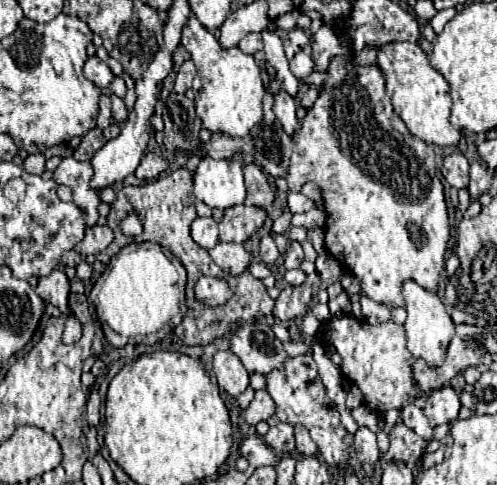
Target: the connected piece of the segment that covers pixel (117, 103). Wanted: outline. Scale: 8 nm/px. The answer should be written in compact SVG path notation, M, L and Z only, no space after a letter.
M111 94L111 114L113 114L113 120L117 124L123 124L127 120L127 114L129 114L125 108L125 102L115 94Z

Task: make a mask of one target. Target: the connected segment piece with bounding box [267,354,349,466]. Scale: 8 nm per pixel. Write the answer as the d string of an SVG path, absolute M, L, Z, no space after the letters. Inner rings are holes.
M301 354L295 358L289 358L281 370L271 370L267 374L267 392L273 398L277 410L275 416L281 422L287 424L301 424L311 432L313 442L319 448L319 454L329 466L347 466L347 448L343 444L345 428L339 422L339 412L333 408L333 402L329 400L325 386L317 374L317 364L311 354Z

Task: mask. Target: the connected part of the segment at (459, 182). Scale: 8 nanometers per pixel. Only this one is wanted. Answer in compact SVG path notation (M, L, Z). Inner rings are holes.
M455 152L451 156L445 156L441 174L453 188L467 188L469 184L469 162L461 152Z

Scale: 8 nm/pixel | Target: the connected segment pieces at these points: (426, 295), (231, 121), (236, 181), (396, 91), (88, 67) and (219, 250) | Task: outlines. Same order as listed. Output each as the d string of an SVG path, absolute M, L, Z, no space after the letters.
M407 280L403 284L403 298L405 298L405 308L407 308L407 320L405 320L405 334L407 334L407 348L415 358L427 360L429 366L439 366L443 364L447 344L455 334L455 324L445 310L441 298L435 292L425 290L413 280Z
M191 16L187 26L183 28L181 44L191 54L191 60L197 66L193 92L195 92L195 110L203 126L211 132L221 132L231 138L247 136L249 130L263 118L261 70L255 64L253 56L243 54L237 46L229 50L221 48L217 38L209 30L205 30L195 16Z
M203 156L195 176L193 194L197 200L205 202L209 208L229 208L243 204L245 184L243 184L243 162L241 160L213 160Z
M391 42L379 48L377 66L387 80L387 96L393 102L395 114L401 116L409 132L427 144L437 146L455 146L461 138L461 132L451 126L451 98L447 80L429 64L427 54L419 44L411 42Z
M91 56L85 62L83 74L85 74L87 80L91 80L93 84L97 84L99 88L107 88L113 82L113 78L115 78L115 74L111 72L111 68L103 60L99 60L97 56Z
M217 242L209 250L211 260L225 272L229 274L241 274L249 266L249 254L243 248L243 244L235 242Z

